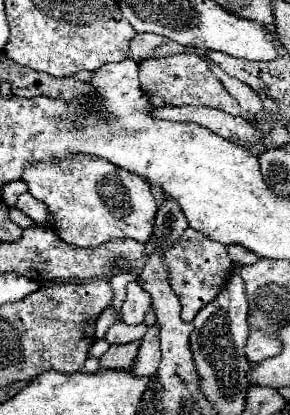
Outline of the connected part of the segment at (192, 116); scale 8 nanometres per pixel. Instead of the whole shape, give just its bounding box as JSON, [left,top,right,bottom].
[152,105,264,147]

